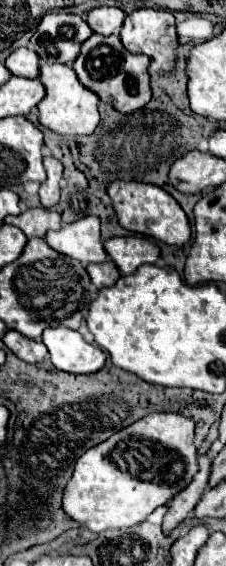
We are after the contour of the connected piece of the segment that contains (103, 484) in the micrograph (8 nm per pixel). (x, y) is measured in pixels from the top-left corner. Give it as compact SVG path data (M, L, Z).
M154 412L122 428L118 434L112 434L100 446L92 446L76 460L72 478L62 492L62 508L70 518L74 518L78 524L86 526L94 534L110 528L130 528L146 520L150 512L154 512L158 506L166 504L176 492L186 488L196 470L198 466L194 446L194 422L174 412Z

